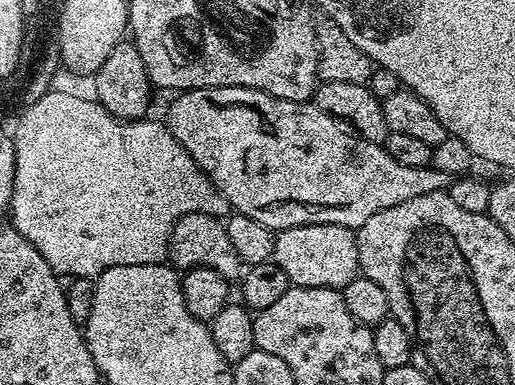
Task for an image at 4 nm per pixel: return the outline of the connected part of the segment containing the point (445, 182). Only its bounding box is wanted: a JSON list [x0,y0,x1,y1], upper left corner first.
[163,86,454,232]

